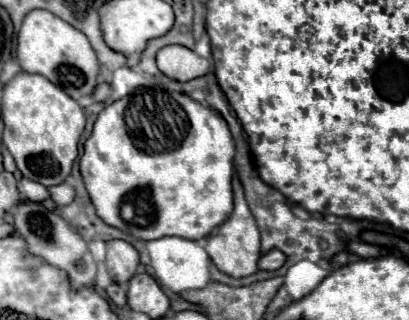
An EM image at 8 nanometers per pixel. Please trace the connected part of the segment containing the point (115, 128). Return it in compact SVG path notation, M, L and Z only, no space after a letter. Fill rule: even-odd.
M142 88L136 90L132 96L124 96L112 102L98 114L92 136L84 144L84 154L80 158L80 172L98 218L102 218L108 226L114 226L122 232L130 232L134 238L146 242L164 236L202 240L232 212L232 184L230 184L234 172L232 160L234 160L234 140L226 120L218 112L194 102L190 96L182 92L168 92L162 88ZM134 192L148 192L150 204L156 212L156 222L142 230L140 228L134 230L120 218L122 200Z

